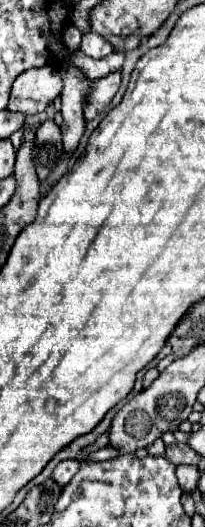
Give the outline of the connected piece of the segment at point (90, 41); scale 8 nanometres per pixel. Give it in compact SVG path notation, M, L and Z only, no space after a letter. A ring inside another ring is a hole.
M84 33L82 41L80 41L80 51L86 57L102 59L102 57L110 55L114 49L112 49L112 45L108 45L108 41L104 41L102 37L96 37L96 33Z

